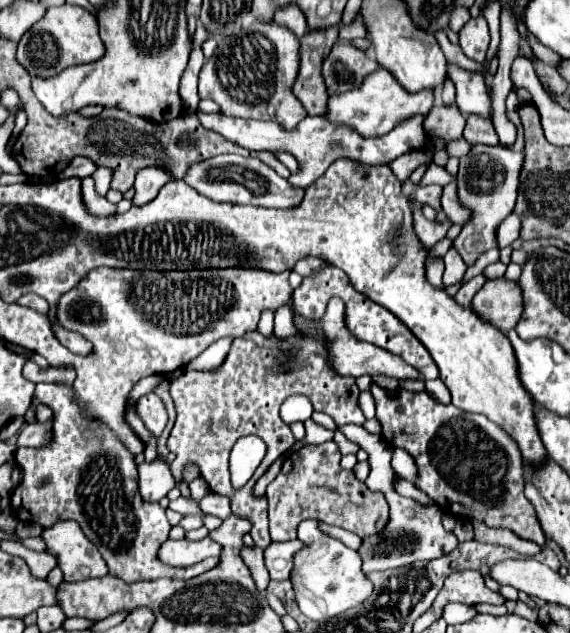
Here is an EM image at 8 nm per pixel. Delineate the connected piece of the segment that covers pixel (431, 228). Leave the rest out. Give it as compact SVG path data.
M412 201L412 211L414 211L414 227L418 237L422 239L424 245L434 247L434 243L438 243L440 239L446 237L448 229L450 229L450 221L446 223L438 223L438 221L428 221L422 213L422 203Z

